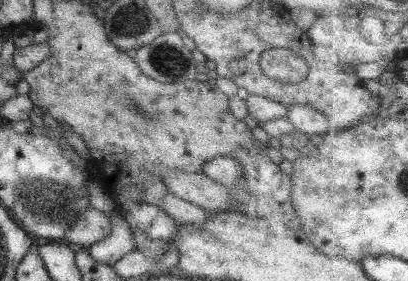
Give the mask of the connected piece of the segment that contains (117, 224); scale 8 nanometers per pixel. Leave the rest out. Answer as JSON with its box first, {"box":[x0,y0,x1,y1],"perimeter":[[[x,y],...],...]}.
{"box":[89,210,136,265],"perimeter":[[[114,210],[109,213],[111,219],[111,236],[107,236],[99,242],[89,246],[89,254],[97,260],[97,262],[113,265],[117,263],[123,255],[131,253],[136,249],[136,241],[133,238],[134,232],[127,224],[127,220],[123,218],[120,210]]]}

